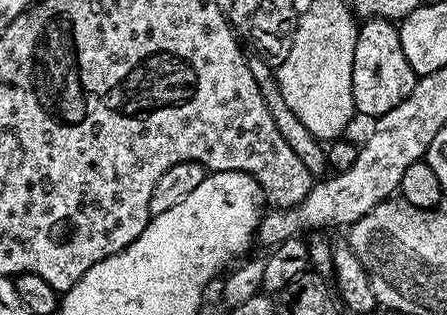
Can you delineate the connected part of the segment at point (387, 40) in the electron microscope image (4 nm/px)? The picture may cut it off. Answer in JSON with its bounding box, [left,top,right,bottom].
[352,18,419,120]

